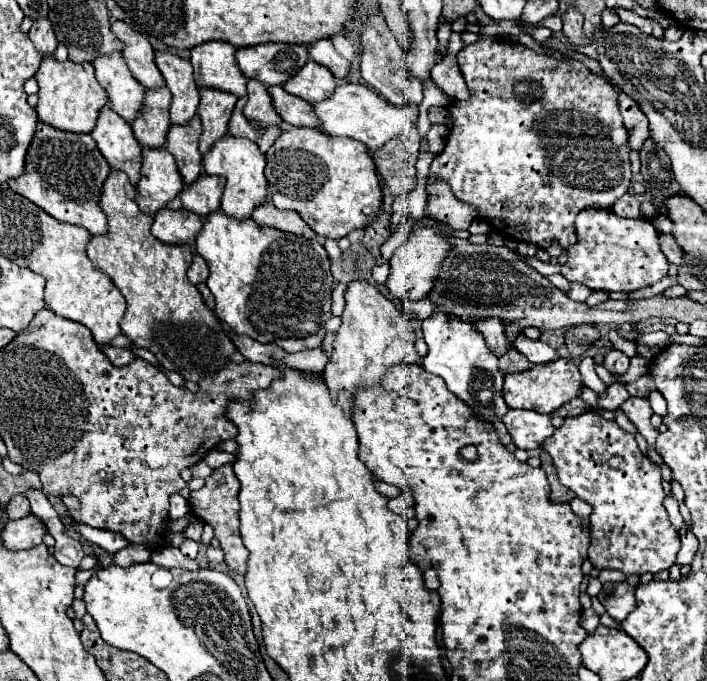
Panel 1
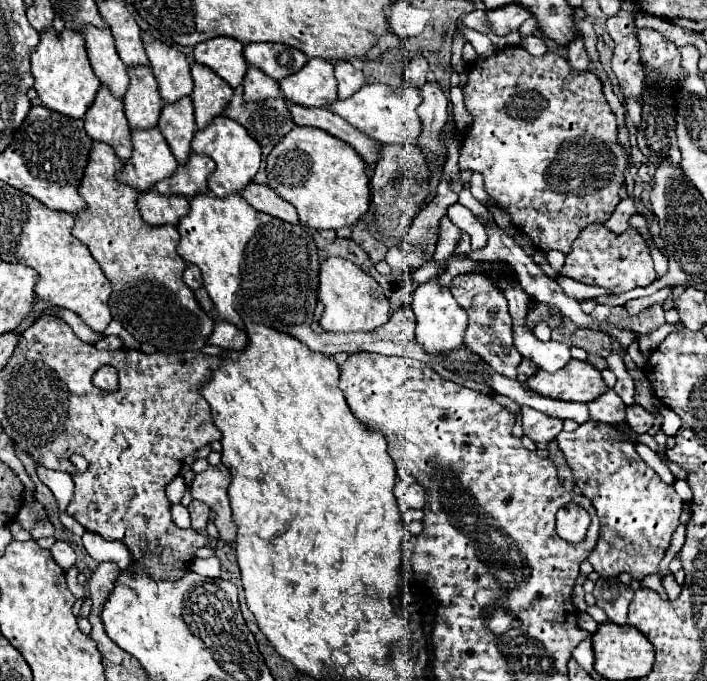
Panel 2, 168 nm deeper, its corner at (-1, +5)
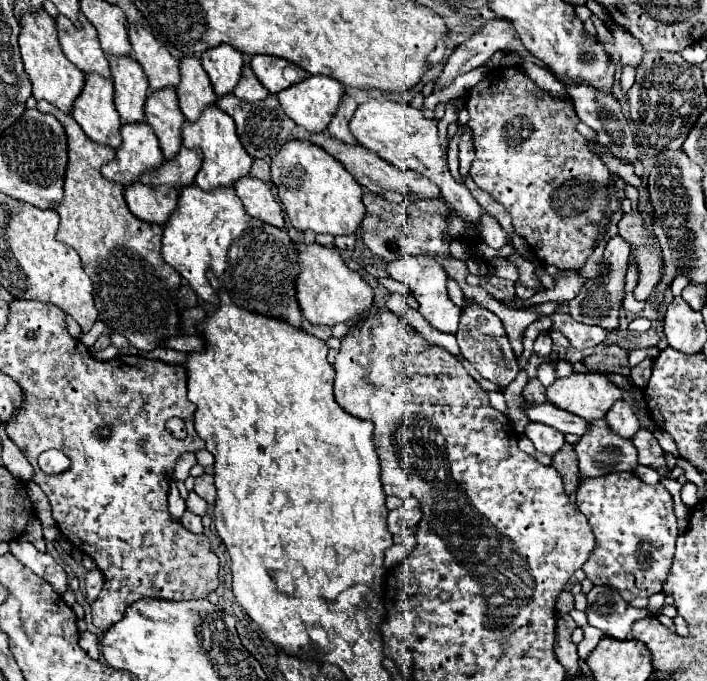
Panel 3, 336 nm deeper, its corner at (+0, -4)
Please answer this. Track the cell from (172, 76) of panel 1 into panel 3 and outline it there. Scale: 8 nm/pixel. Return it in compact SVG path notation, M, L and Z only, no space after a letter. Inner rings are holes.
M130 24L128 38L134 50L134 58L144 68L144 74L150 82L150 92L158 92L162 88L176 88L180 84L180 68L172 54L152 36L152 32L144 26Z

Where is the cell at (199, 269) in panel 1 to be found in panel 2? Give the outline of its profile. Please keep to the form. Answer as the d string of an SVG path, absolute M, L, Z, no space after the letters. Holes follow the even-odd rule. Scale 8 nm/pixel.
M187 265L185 275L183 275L183 281L185 281L185 285L187 285L189 289L193 289L193 291L201 289L201 287L203 287L203 281L201 281L201 271L199 271L199 267Z

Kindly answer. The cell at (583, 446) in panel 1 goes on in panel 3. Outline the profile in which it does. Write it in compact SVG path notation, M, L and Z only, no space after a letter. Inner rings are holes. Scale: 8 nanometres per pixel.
M612 472L594 476L594 480L580 480L576 504L586 514L596 536L596 548L582 566L586 576L594 584L616 588L628 602L636 596L648 598L660 592L678 536L672 494L662 484L650 486L642 482L634 472Z

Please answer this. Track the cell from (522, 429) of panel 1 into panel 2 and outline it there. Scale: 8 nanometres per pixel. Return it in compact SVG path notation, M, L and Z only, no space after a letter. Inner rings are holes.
M523 407L521 417L523 417L525 435L531 437L535 443L549 443L563 429L563 421L561 419L549 417L549 415L545 415L541 411L535 411L531 407Z

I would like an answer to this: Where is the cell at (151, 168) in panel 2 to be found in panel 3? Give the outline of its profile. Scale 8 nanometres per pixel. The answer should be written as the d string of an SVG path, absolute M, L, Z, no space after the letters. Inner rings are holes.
M146 122L124 124L120 132L122 146L116 150L116 158L102 168L102 176L110 182L130 186L136 184L144 172L160 168L164 164L164 156L156 134Z

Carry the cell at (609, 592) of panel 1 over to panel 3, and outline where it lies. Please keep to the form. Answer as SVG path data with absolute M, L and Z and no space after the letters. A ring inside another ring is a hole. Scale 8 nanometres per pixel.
M594 586L588 594L588 622L602 630L606 636L626 640L632 630L632 622L648 616L644 608L632 608L622 596L610 586Z

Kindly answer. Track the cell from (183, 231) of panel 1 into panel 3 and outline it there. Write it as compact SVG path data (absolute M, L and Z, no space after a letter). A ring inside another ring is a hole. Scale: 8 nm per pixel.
M140 182L124 188L126 204L130 212L142 222L164 226L178 204L178 190L164 186L144 186Z

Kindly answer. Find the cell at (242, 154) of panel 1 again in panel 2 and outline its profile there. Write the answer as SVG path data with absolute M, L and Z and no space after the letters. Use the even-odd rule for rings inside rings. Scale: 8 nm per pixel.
M225 115L215 117L205 129L195 131L191 149L199 155L209 155L215 161L215 171L209 175L207 185L209 185L209 191L217 197L239 193L243 187L247 187L253 181L255 173L259 171L259 163L261 163L259 143L255 143L255 139L251 139L239 123L235 123Z

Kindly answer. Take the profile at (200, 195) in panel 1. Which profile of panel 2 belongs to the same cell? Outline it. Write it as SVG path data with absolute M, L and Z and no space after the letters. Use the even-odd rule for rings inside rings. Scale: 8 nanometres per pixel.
M189 153L187 163L179 165L175 173L159 183L159 193L175 193L193 197L197 193L207 191L207 177L211 175L215 163L207 155Z

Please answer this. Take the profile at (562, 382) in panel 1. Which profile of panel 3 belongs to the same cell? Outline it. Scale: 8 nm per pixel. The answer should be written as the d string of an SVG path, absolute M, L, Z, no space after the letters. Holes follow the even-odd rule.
M588 372L558 378L546 388L546 398L554 406L584 420L598 420L618 398L622 398L622 392L604 374Z

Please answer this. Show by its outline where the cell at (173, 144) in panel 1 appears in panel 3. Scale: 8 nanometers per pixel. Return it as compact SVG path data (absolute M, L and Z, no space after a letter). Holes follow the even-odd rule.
M174 88L154 92L146 100L146 122L158 136L164 160L172 160L182 148L182 126L186 118L180 112Z

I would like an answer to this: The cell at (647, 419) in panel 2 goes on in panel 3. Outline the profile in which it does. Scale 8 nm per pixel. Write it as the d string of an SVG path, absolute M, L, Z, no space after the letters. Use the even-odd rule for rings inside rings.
M640 428L634 436L632 442L638 450L638 462L652 466L654 470L658 470L660 474L668 476L668 466L666 466L666 458L664 458L664 450L660 448L658 440L654 438L654 434L646 428Z

